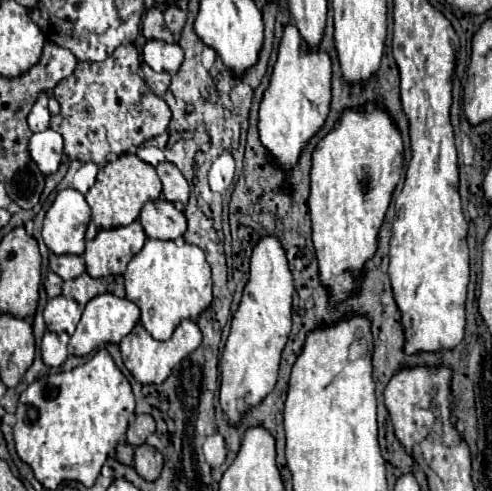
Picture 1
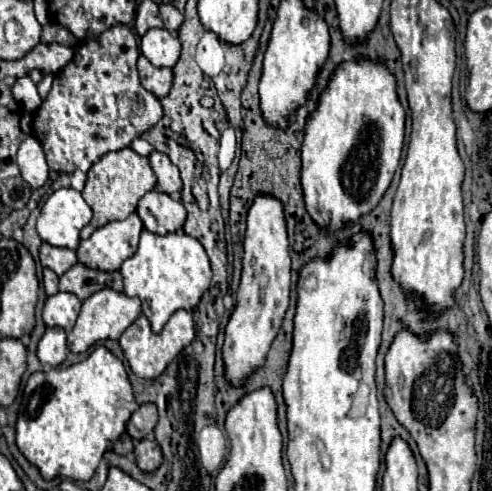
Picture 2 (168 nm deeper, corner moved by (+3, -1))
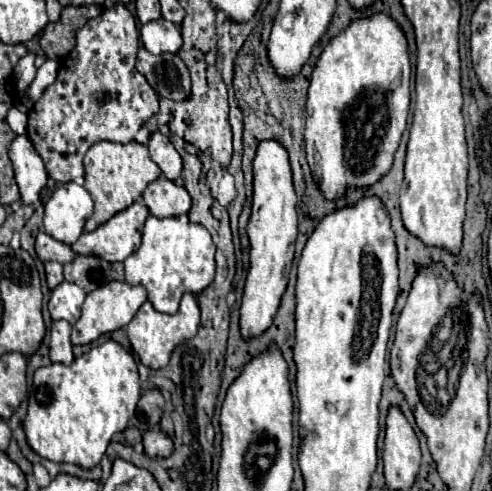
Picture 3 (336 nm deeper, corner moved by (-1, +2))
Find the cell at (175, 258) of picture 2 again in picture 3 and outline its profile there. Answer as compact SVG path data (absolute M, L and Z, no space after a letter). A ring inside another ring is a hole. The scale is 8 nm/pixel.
M148 217L142 229L142 245L126 261L126 283L144 285L148 291L148 301L160 313L176 313L180 297L184 293L202 293L214 279L214 243L206 227L190 223L180 217L156 219Z

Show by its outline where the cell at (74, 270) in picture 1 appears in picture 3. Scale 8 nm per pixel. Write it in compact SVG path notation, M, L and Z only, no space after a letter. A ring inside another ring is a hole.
M38 233L36 237L36 255L40 261L58 261L58 263L70 263L76 259L76 253L70 245L52 239L48 233Z

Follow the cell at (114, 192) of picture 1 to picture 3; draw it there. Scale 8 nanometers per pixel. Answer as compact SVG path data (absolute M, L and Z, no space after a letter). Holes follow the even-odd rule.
M100 141L92 145L84 157L86 167L86 183L84 187L92 195L94 201L94 215L86 221L84 231L94 231L98 225L112 219L116 213L128 209L132 203L140 201L144 189L156 181L162 173L160 167L150 159L148 147L140 145L136 141L130 143L112 143L112 141Z

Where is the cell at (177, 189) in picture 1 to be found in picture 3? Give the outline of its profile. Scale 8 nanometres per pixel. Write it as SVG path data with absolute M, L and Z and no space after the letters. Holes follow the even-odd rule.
M154 131L150 135L148 149L150 149L152 161L160 167L162 175L170 181L176 181L182 173L182 157L174 149L174 145L160 131Z

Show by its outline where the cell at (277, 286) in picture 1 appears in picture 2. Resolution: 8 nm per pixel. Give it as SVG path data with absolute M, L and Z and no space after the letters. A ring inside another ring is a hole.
M256 196L246 218L242 280L236 294L236 308L226 326L226 340L222 356L226 364L226 378L240 386L246 376L264 364L266 352L274 342L282 318L288 310L290 296L290 250L286 236L284 206L274 196Z

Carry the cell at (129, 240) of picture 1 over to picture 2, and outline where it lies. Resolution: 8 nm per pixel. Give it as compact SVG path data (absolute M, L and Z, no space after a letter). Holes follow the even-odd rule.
M130 214L118 222L108 222L106 226L98 228L88 240L80 242L76 250L78 262L104 272L118 270L122 262L136 252L142 228L144 226L138 214Z

